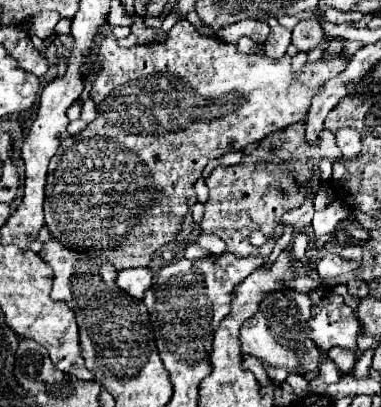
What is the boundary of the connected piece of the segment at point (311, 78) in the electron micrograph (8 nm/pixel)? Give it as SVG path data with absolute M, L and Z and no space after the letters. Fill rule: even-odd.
M179 20L169 30L167 42L133 46L129 50L119 48L111 34L105 36L91 64L91 68L103 66L91 88L99 116L85 130L69 136L49 164L45 224L51 236L65 244L65 248L95 252L117 270L149 266L151 256L159 252L161 246L175 242L181 234L183 218L197 202L195 182L201 178L203 168L227 152L243 150L271 132L301 122L309 112L311 98L319 94L327 80L341 74L347 64L349 58L341 56L321 58L295 72L289 54L279 60L269 58L263 50L243 54L237 50L237 44L201 36L187 20ZM217 102L225 102L229 114L227 108L217 110ZM259 124L265 124L265 130L243 130L261 128ZM177 130L185 130L185 134L193 134L193 138L185 138L185 134L177 134Z

